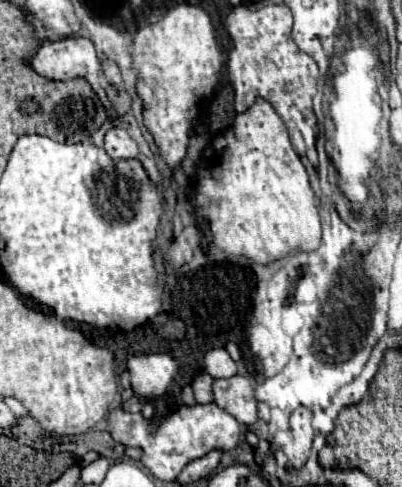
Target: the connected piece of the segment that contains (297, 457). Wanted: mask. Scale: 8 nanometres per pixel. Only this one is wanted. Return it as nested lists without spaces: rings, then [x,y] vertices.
[[[298,407],[290,415],[290,429],[280,431],[270,439],[276,449],[276,461],[284,467],[302,467],[310,455],[312,437],[312,411],[308,407]]]

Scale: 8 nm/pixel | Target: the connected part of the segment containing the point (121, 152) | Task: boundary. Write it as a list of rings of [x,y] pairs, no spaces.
[[[110,129],[104,137],[104,147],[112,159],[132,159],[138,155],[136,141],[124,129]]]

